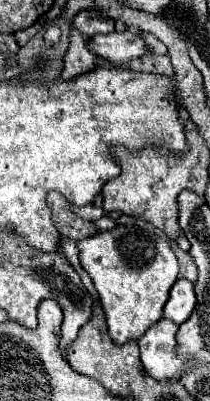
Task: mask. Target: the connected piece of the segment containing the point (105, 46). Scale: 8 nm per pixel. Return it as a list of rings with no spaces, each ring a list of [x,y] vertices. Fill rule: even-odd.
[[[127,29],[123,33],[113,31],[107,35],[95,35],[87,41],[87,47],[95,55],[99,55],[111,63],[127,63],[135,57],[143,57],[149,53],[141,35],[133,29]]]

